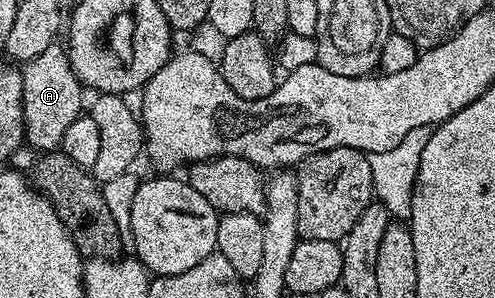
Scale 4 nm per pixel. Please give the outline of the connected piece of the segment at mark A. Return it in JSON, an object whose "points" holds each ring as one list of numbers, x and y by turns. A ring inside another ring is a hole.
{"points":[[53,43,36,58,27,61,22,72,24,74,24,141,36,151,59,150,67,128,80,118,86,105,85,90,70,67,67,48,63,44]]}

